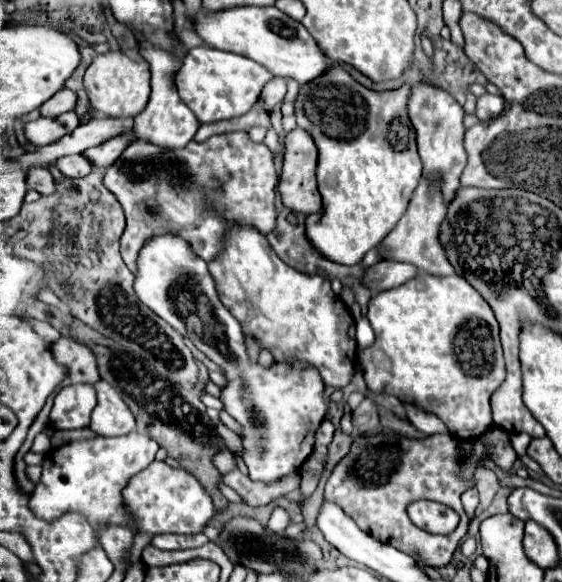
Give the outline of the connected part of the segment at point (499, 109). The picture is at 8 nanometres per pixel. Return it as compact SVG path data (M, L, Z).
M483 95L477 99L477 117L479 121L491 121L499 115L503 115L507 109L507 103L503 97L497 95Z

